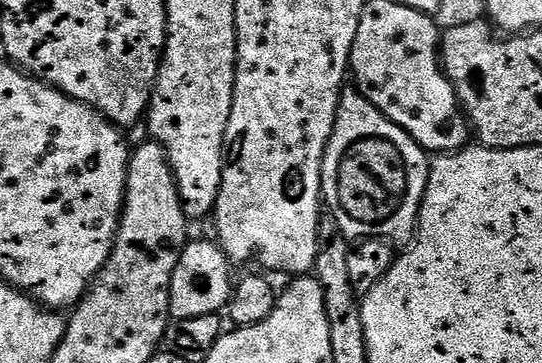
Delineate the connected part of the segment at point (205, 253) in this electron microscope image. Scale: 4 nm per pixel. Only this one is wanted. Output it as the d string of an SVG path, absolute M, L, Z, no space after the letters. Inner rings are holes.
M191 240L180 255L180 263L176 263L176 271L170 284L171 318L200 319L200 315L221 314L229 306L232 292L230 269L232 262L222 252L222 246L210 241Z

